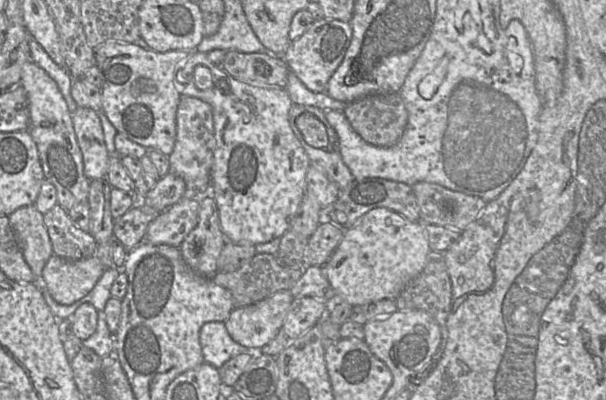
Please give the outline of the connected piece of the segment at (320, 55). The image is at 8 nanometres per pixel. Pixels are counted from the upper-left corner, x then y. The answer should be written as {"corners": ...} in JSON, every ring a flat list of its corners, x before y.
{"corners":[[317,19,298,39,291,42,282,58,289,71,293,72,310,90,326,93,327,85,342,63,352,40,350,22,337,19]]}

